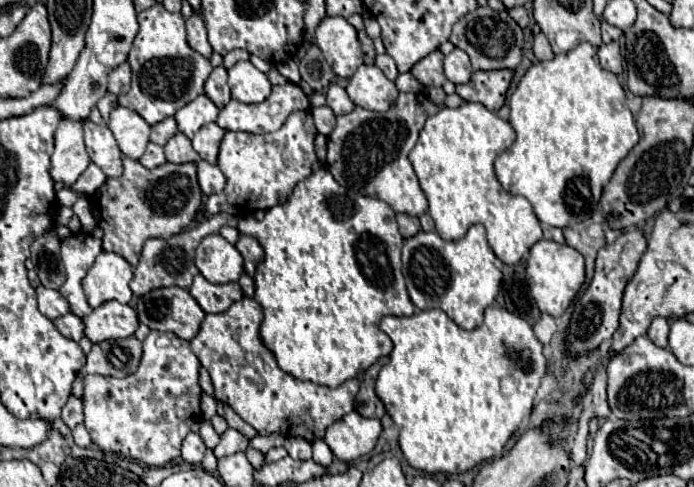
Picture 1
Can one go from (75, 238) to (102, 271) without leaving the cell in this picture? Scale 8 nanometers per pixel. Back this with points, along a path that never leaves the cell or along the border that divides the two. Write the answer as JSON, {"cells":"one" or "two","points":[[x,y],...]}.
{"cells":"two","points":[[93,308],[88,305],[88,300],[84,295],[82,279],[86,277],[88,271],[94,266],[98,255],[103,250]]}

